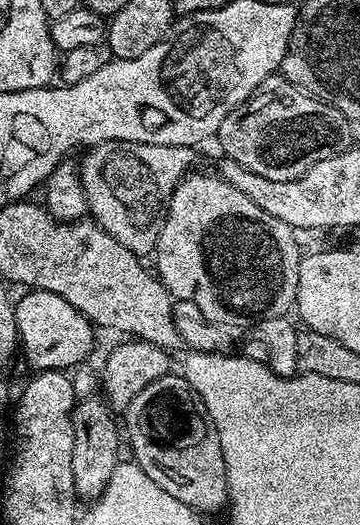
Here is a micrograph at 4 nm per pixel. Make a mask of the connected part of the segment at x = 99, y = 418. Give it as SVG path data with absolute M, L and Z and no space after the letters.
M80 398L75 404L71 420L75 428L73 429L73 485L75 486L76 496L80 500L94 501L99 498L99 494L105 489L113 469L121 462L119 455L119 439L121 443L121 431L115 428L116 416L113 414L106 398L83 399Z

